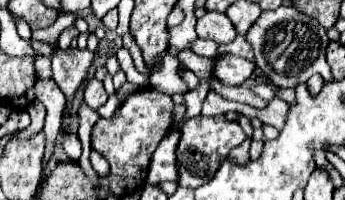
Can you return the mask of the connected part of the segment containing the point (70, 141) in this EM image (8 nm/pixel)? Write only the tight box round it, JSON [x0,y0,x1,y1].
[62,134,80,158]

